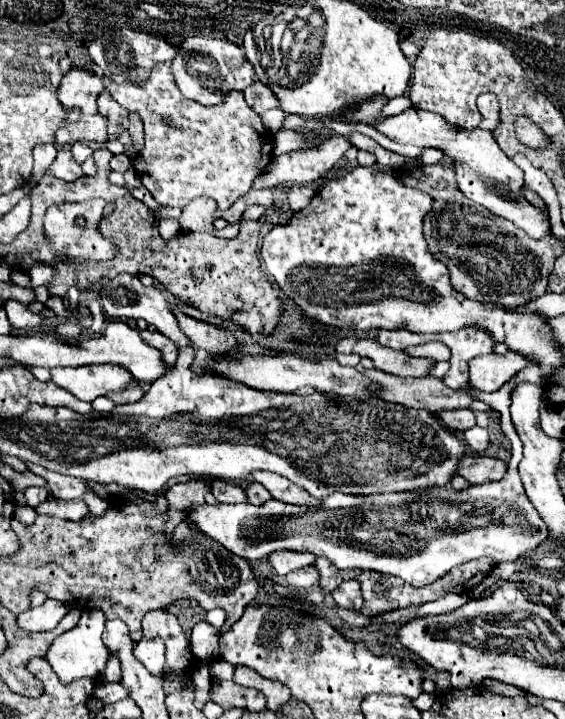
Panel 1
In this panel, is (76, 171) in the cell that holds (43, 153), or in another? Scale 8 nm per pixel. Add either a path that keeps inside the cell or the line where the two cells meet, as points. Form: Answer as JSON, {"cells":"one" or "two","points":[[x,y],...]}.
{"cells":"two","points":[[48,174],[49,169],[51,169],[51,167],[55,165],[58,148]]}

